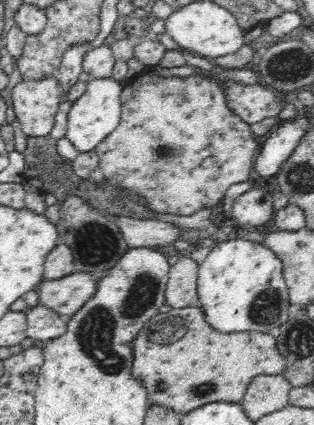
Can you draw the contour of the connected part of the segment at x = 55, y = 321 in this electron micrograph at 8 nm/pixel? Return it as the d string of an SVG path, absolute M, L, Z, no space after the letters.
M42 305L33 307L25 314L27 319L27 337L40 340L43 343L66 333L67 325L71 318L71 316L62 317L62 314Z

